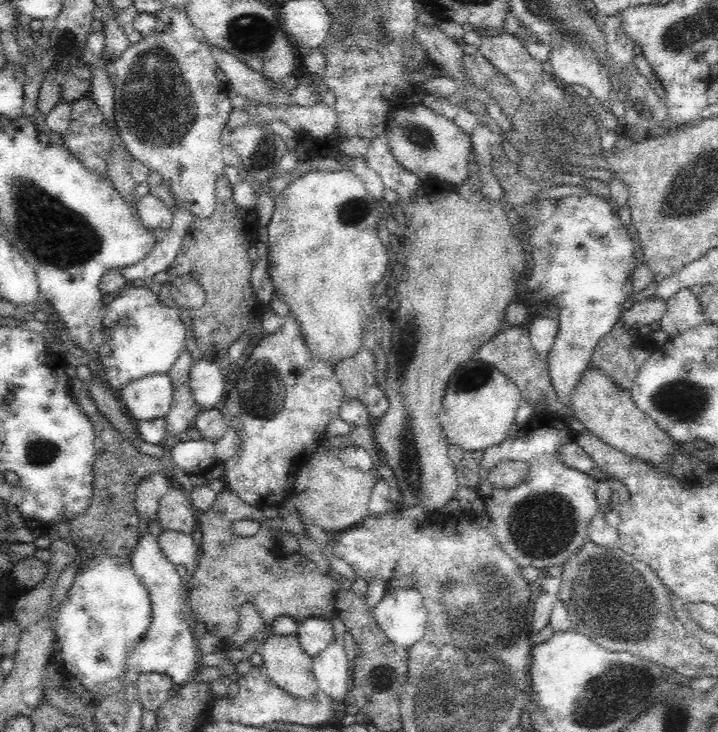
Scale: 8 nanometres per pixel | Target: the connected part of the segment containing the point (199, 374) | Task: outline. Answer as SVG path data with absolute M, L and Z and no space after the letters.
M196 355L190 366L188 384L194 401L204 409L219 407L227 391L227 378L222 374L218 361Z

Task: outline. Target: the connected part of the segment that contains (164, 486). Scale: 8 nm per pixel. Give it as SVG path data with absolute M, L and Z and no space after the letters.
M154 472L140 481L135 490L135 509L139 516L147 522L157 520L158 502L162 494L171 486L170 475Z

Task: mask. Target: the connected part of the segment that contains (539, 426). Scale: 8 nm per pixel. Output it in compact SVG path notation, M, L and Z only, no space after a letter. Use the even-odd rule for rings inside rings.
M535 412L522 424L519 432L516 438L508 436L499 445L483 450L478 470L478 497L486 506L485 512L493 522L501 549L522 568L547 570L564 564L589 538L590 520L601 508L595 495L598 480L561 461L560 447L572 442L575 433L552 412ZM507 459L523 460L529 466L529 473L524 482L513 489L496 489L486 481L486 477L489 478L488 468Z

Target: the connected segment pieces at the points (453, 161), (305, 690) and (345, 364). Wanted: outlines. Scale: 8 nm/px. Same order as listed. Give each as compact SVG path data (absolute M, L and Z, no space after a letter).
M420 103L394 110L386 128L394 159L424 182L438 179L458 186L466 182L473 150L470 134L464 133L453 120Z
M271 634L260 646L258 651L264 657L263 667L274 684L296 698L314 698L319 684L313 674L313 658L306 654L296 635Z
M366 347L357 350L357 354L340 361L335 366L335 375L341 382L346 399L355 399L366 405L369 415L380 418L388 410L389 401L375 379L373 352Z

